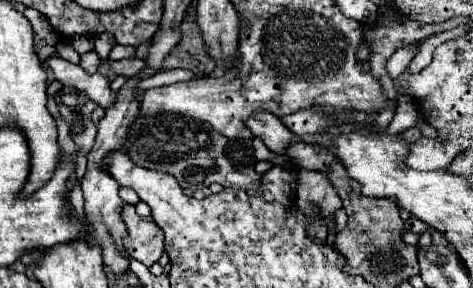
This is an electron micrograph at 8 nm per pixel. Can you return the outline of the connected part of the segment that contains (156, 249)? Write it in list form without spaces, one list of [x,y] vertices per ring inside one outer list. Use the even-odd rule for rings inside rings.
[[[132,206],[122,208],[120,214],[128,226],[128,238],[124,240],[124,244],[130,250],[130,256],[150,268],[164,252],[162,230],[154,224],[152,218],[140,218]]]

